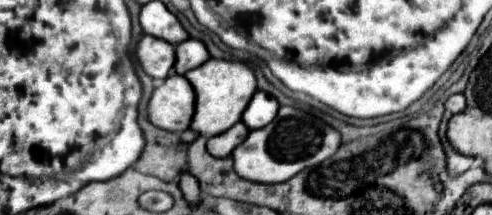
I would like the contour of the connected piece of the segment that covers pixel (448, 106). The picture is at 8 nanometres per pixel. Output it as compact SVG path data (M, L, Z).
M452 94L446 104L444 104L444 116L442 116L442 128L446 126L446 122L450 120L452 114L458 114L466 108L466 100L464 100L464 94Z

